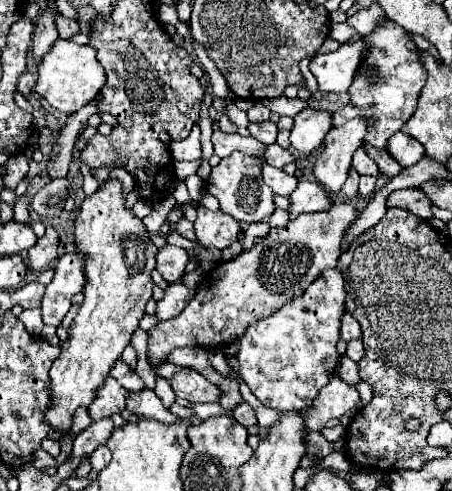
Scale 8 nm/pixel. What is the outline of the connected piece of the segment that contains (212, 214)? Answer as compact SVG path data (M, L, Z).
M198 207L194 231L196 231L196 239L202 245L224 249L238 239L240 223L222 211L210 211L206 207Z

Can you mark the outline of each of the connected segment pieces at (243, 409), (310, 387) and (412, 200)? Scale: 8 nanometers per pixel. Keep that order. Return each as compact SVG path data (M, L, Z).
M248 403L238 405L232 415L234 415L234 419L236 419L240 425L244 425L244 427L256 425L256 413L254 413L254 409L252 409Z
M326 269L300 297L248 327L240 339L240 375L266 407L276 411L304 409L336 375L340 363L336 343L340 339L340 319L346 311L344 299L342 275L336 269Z
M414 187L414 189L400 189L400 191L394 191L390 197L388 197L388 207L402 207L402 209L408 209L410 213L416 213L418 217L430 221L434 215L432 215L432 201L428 199L428 195L420 189L420 187Z

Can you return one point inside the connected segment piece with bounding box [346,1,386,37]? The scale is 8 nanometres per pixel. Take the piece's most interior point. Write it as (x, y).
(365, 22)

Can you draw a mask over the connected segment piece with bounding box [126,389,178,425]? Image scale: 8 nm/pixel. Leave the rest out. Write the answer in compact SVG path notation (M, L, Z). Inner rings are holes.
M144 389L140 393L130 393L126 407L134 415L140 415L144 419L154 419L154 421L160 421L164 425L172 425L172 423L178 421L178 417L172 415L162 405L162 401L156 397L156 393L150 391L150 389Z

